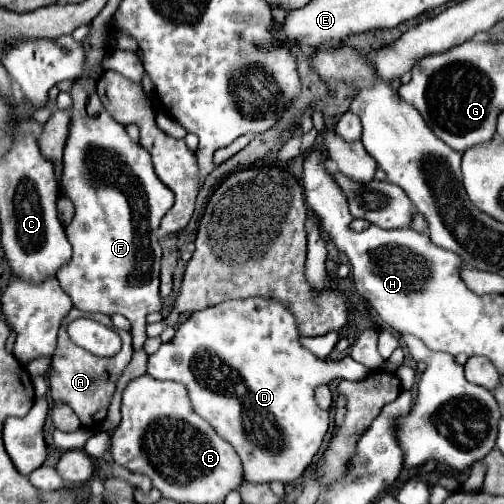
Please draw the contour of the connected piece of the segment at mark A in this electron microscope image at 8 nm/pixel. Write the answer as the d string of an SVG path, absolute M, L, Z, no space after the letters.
M64 319L60 333L58 333L58 349L54 353L52 369L50 369L50 397L54 403L66 403L78 415L82 427L90 429L90 427L98 427L108 413L110 399L116 391L116 381L132 357L132 335L130 335L130 331L112 327L122 337L120 353L116 353L114 357L96 357L90 351L74 345L70 341L68 331L66 331L70 323L72 323L70 319Z

